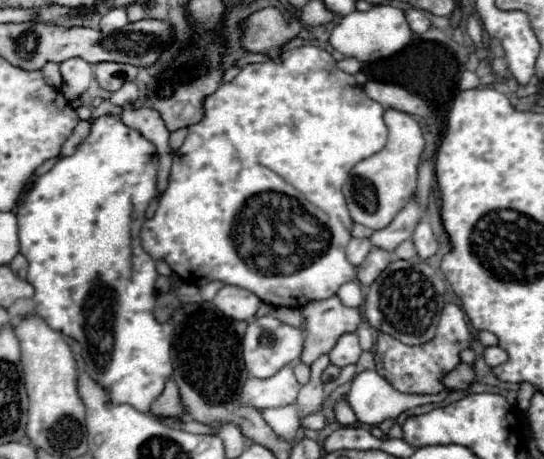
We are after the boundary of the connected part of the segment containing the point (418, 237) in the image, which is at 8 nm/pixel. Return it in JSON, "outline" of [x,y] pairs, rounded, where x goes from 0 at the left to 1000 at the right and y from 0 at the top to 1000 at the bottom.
{"outline":[[[778,477],[767,495],[763,495],[763,508],[759,508],[759,534],[767,542],[767,556],[774,564],[789,564],[800,556],[803,547],[803,521],[792,503],[792,490]]]}

